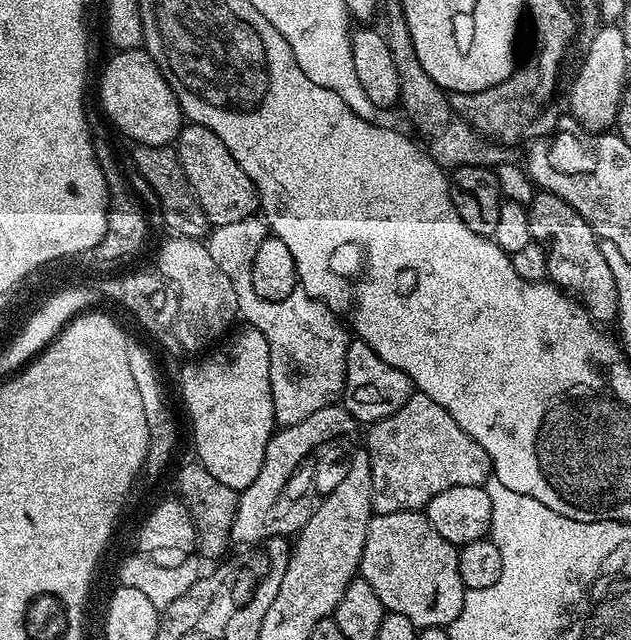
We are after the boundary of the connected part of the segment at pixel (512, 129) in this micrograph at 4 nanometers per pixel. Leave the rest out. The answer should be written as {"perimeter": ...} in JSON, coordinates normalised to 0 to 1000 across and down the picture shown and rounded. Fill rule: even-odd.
{"perimeter":[[[891,59],[862,61],[859,78],[849,80],[842,88],[840,105],[827,117],[823,114],[816,122],[800,122],[792,131],[753,147],[715,145],[713,166],[726,183],[734,184],[765,216],[789,225],[797,225],[796,222],[834,225],[842,219],[876,211],[886,197],[883,181],[872,173],[872,164],[878,159],[878,127],[883,125],[884,108],[891,103],[891,84],[884,78],[894,77],[895,72],[900,72],[899,61],[897,66]],[[813,141],[834,153],[808,153]],[[845,147],[846,153],[840,153]]]}

